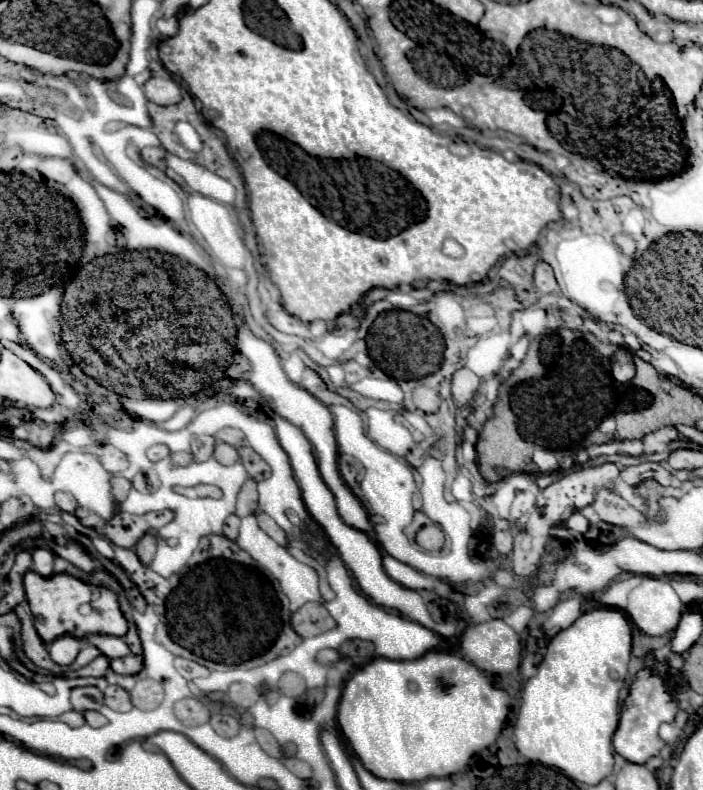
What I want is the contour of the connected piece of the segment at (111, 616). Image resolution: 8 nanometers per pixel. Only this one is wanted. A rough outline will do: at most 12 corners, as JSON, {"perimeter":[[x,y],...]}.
{"perimeter":[[24,575],[44,643],[128,629],[108,587]]}

